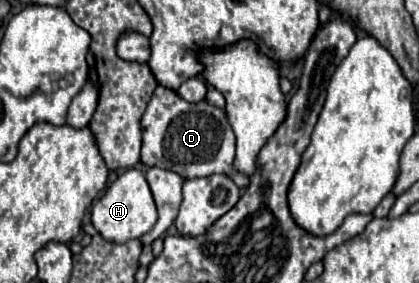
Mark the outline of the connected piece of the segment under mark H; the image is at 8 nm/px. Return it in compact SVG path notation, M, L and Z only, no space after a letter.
M138 168L126 170L108 190L106 194L92 206L92 224L102 234L104 240L114 244L124 244L134 238L144 236L152 230L156 224L158 214L154 206L154 198L150 192L150 186L146 182L146 176Z

